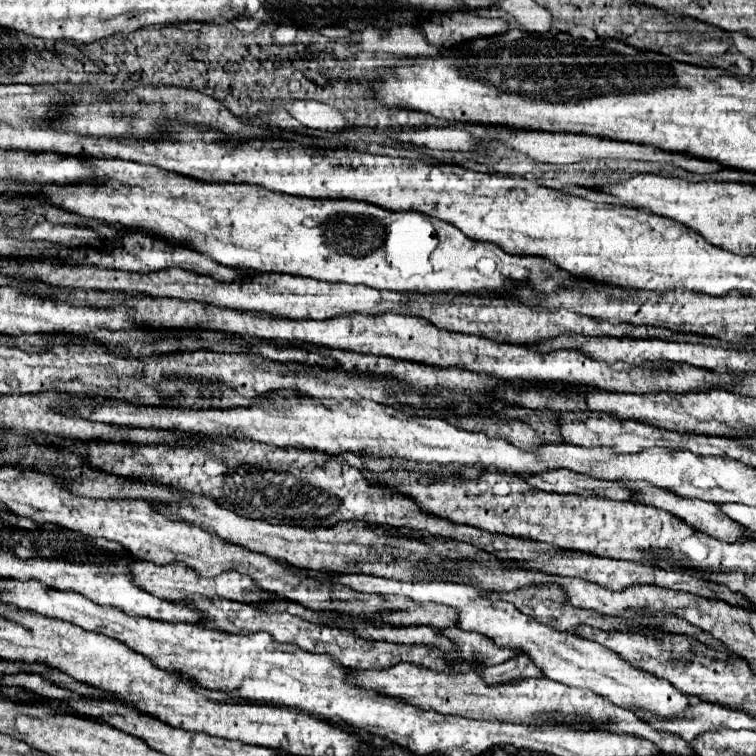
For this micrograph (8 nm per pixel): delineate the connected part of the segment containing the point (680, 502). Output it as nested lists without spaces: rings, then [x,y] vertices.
[[[624,482],[628,488],[636,490],[636,502],[642,502],[642,504],[650,504],[650,506],[656,506],[656,508],[662,508],[678,518],[682,518],[684,522],[688,522],[690,526],[694,528],[700,528],[704,530],[706,534],[710,536],[716,536],[716,538],[722,538],[722,540],[738,540],[738,538],[746,538],[746,532],[742,532],[740,524],[726,518],[726,514],[720,510],[718,504],[714,502],[704,502],[704,500],[692,500],[692,498],[682,498],[682,496],[676,496],[674,492],[670,490],[662,490],[662,488],[656,488],[648,482]]]

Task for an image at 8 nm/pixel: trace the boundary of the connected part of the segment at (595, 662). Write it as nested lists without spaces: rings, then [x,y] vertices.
[[[340,574],[334,580],[358,590],[358,592],[374,592],[374,594],[400,594],[408,596],[418,604],[424,602],[438,602],[446,606],[454,606],[460,610],[458,628],[480,632],[492,638],[498,646],[520,648],[522,654],[528,654],[538,668],[542,668],[544,676],[554,678],[566,686],[590,688],[592,692],[608,698],[616,706],[628,708],[632,712],[648,712],[658,718],[678,718],[690,708],[690,698],[682,694],[676,686],[668,680],[648,674],[630,662],[626,662],[620,654],[600,646],[598,642],[590,642],[586,638],[574,636],[570,632],[550,630],[542,626],[534,618],[518,612],[510,602],[504,600],[490,600],[478,594],[472,586],[464,584],[450,584],[450,582],[398,582],[390,578],[378,578],[368,574]]]

